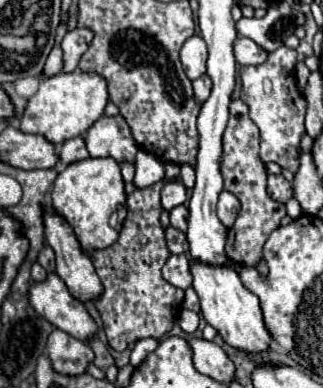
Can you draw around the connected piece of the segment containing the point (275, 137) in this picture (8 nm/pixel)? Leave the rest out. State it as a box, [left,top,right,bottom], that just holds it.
[241,46,307,174]

